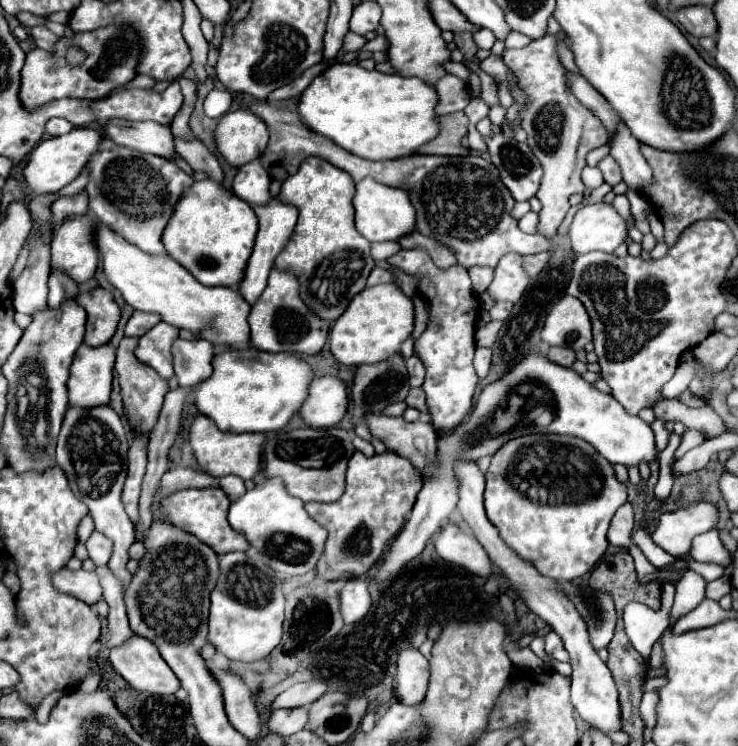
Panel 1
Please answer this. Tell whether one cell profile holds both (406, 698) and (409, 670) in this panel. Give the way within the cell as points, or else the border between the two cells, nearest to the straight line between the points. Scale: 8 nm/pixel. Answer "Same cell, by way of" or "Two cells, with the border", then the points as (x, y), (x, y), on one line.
Same cell, by way of (407, 684)

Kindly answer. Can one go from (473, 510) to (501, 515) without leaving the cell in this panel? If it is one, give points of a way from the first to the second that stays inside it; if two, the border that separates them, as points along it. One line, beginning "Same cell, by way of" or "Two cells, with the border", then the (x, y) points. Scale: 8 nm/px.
Two cells, with the border (484, 473), (486, 478), (484, 505), (487, 516), (498, 528), (505, 544), (508, 544), (509, 548), (516, 552)

